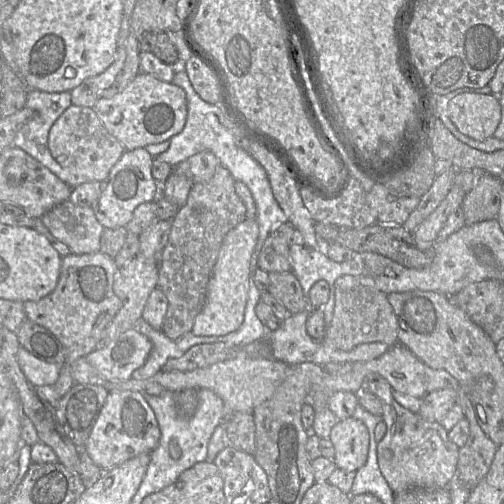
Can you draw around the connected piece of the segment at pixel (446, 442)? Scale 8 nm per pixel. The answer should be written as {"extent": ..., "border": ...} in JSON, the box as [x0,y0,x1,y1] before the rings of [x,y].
{"extent":[364,374,459,494],"border":[[[379,374],[367,376],[364,390],[378,397],[382,404],[382,418],[387,432],[377,443],[377,458],[380,471],[391,490],[396,494],[411,488],[447,488],[456,474],[459,454],[459,447],[450,441],[448,431],[439,422],[426,421],[418,413],[402,407],[394,399],[390,383]]]}

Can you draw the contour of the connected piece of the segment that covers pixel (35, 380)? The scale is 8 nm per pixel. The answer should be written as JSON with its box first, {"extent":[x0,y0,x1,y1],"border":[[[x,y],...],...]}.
{"extent":[17,346,62,387],"border":[[[21,346],[17,352],[17,361],[26,380],[33,387],[54,385],[62,366],[42,361]]]}

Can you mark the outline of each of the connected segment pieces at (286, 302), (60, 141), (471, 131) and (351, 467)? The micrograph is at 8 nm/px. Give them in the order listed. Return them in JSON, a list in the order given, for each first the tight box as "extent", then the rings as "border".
[{"extent":[268,272,309,314],"border":[[[270,272],[268,291],[292,314],[309,308],[308,297],[292,272]]]},{"extent":[48,105,126,188],"border":[[[77,105],[69,106],[55,121],[49,132],[48,145],[52,156],[68,172],[67,184],[71,188],[86,182],[105,182],[112,167],[126,151],[108,132],[93,108]]]},{"extent":[448,93,501,140],"border":[[[461,93],[448,103],[448,115],[463,135],[485,140],[494,135],[501,119],[498,96]]]},{"extent":[330,417,369,472],"border":[[[353,417],[339,420],[332,428],[330,440],[335,448],[336,468],[357,472],[368,458],[369,432],[366,425]]]}]

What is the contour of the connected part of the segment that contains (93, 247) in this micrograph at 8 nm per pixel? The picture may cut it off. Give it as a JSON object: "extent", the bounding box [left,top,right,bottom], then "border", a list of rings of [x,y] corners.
{"extent":[42,201,104,254],"border":[[[64,201],[42,217],[50,233],[67,245],[72,254],[93,254],[100,251],[104,227],[98,222],[92,207],[81,207]]]}

